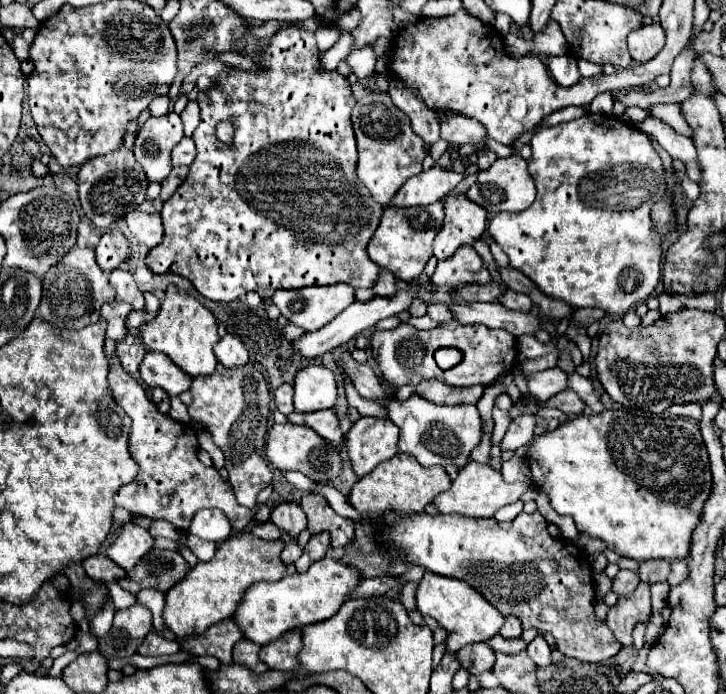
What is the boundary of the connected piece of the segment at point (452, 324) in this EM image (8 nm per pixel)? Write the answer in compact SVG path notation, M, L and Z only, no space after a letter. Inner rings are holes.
M455 319L449 321L449 327L441 325L431 331L419 331L409 323L401 323L391 331L375 329L371 333L371 347L377 353L377 367L383 375L383 381L393 389L399 389L403 385L419 385L423 379L437 379L451 387L491 385L499 375L511 371L517 365L515 357L519 353L517 339L511 333L483 325L461 325ZM441 347L457 347L459 351L463 351L465 361L447 371L439 369L433 353Z

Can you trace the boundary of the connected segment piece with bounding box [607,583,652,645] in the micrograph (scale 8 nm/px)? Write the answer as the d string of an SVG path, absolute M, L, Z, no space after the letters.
M639 583L631 597L619 597L617 603L609 607L607 627L611 627L611 631L623 645L629 645L631 631L637 623L647 621L651 612L650 585Z

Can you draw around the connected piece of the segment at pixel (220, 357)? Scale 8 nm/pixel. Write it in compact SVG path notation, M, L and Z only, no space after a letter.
M225 335L223 339L219 339L219 343L215 345L215 357L227 369L243 367L249 363L247 349L243 347L243 343L235 335Z

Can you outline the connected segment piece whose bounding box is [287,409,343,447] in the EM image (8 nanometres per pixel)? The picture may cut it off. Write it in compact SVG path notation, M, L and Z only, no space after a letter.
M333 409L313 411L313 413L297 413L295 411L287 419L295 425L311 427L313 431L317 431L317 435L321 435L323 439L327 439L335 447L339 447L343 443L343 433L339 429L339 419L337 419Z

